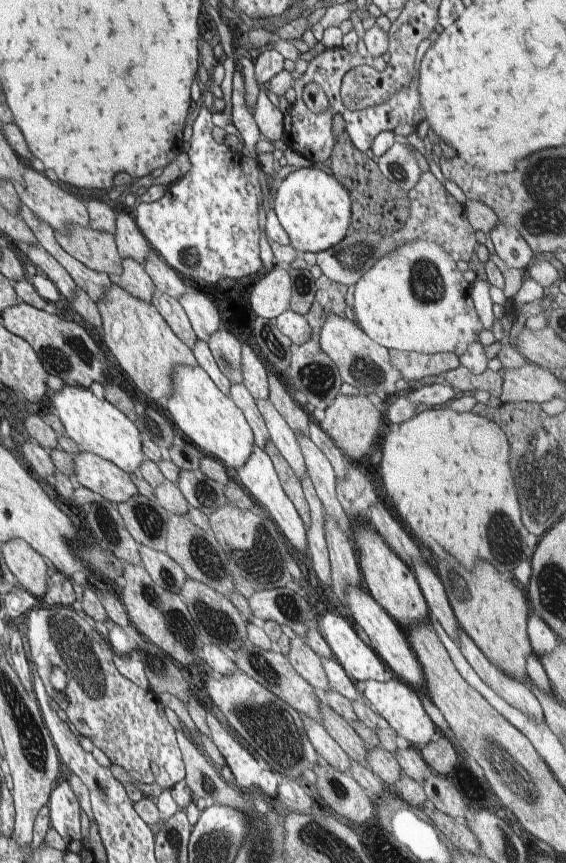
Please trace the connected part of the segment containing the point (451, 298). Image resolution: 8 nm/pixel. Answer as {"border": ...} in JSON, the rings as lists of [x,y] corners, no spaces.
{"border":[[[412,240],[385,254],[354,285],[355,321],[373,341],[388,350],[425,355],[454,353],[461,357],[470,345],[480,342],[478,334],[484,330],[470,298],[471,285],[443,246],[430,240]]]}

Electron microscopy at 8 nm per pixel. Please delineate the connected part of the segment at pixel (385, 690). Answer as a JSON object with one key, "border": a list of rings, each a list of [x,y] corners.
{"border":[[[395,677],[389,682],[369,680],[360,685],[360,692],[362,699],[367,701],[370,707],[380,714],[398,735],[404,736],[415,747],[427,745],[439,733],[437,726],[424,711],[418,694],[408,686],[408,683]]]}

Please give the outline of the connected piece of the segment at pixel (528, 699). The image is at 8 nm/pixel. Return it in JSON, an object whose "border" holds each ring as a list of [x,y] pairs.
{"border":[[[459,626],[458,632],[458,644],[462,654],[467,658],[470,666],[483,678],[483,681],[513,707],[537,721],[545,722],[543,708],[536,696],[532,694],[526,681],[516,680],[494,666],[462,627]]]}

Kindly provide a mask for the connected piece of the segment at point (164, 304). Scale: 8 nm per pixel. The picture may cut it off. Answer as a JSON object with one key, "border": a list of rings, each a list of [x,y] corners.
{"border":[[[156,288],[151,300],[156,310],[158,310],[168,323],[168,326],[174,331],[174,334],[176,334],[186,346],[192,348],[197,336],[180,301],[173,296],[164,295]]]}

